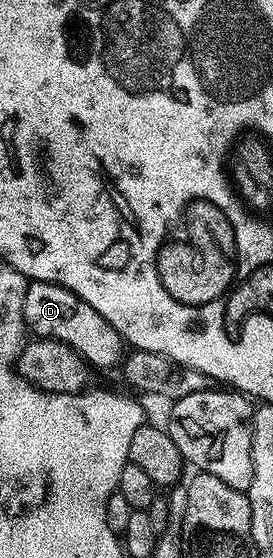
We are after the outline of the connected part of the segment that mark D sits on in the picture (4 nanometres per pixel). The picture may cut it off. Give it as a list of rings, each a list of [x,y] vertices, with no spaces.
[[[30,281],[24,295],[24,313],[27,330],[35,338],[51,337],[54,341],[62,341],[75,353],[81,355],[87,366],[106,369],[109,365],[117,366],[124,355],[124,342],[119,333],[100,315],[100,311],[92,311],[84,299],[80,299],[72,291],[47,281]]]

